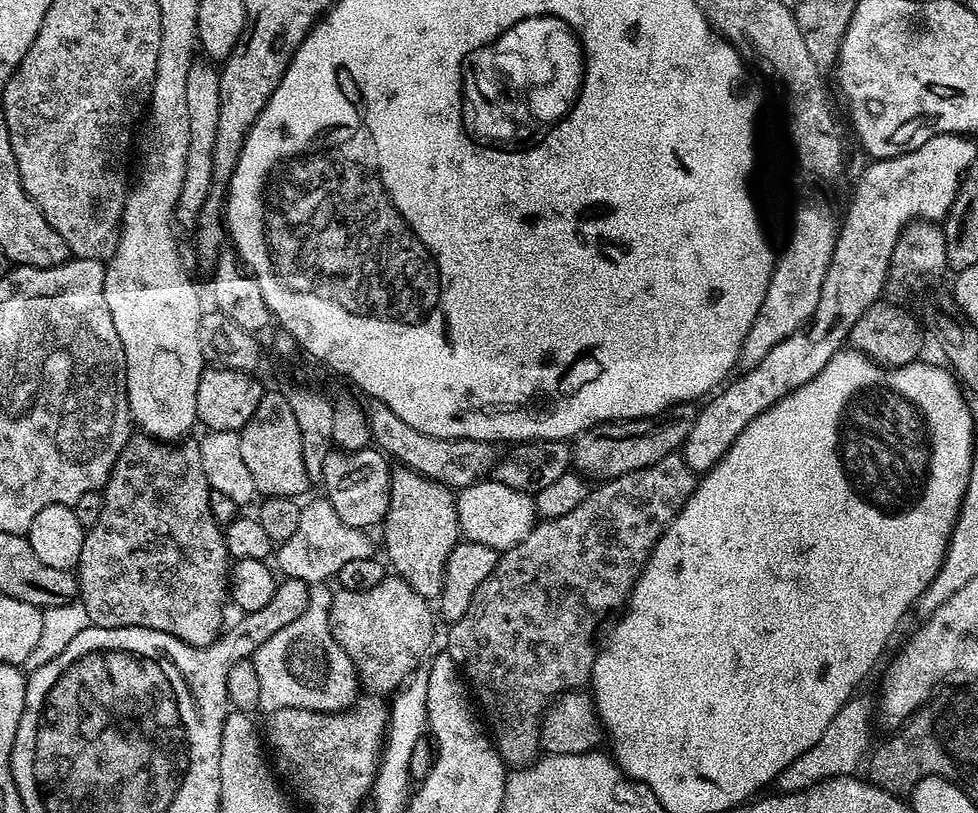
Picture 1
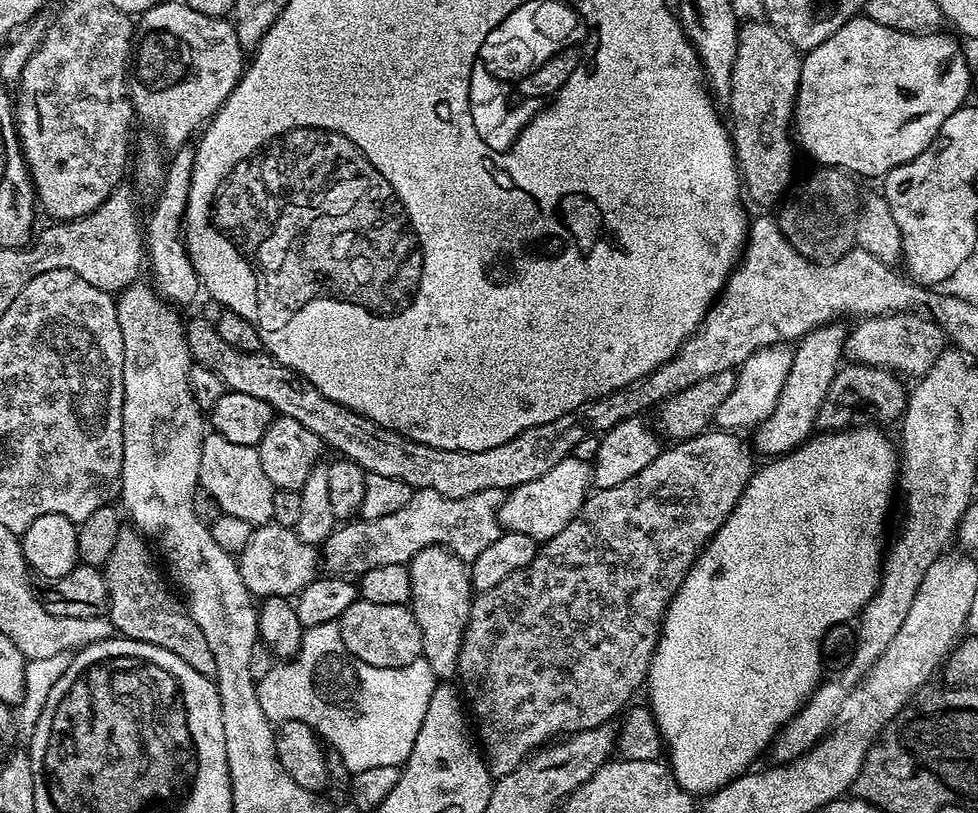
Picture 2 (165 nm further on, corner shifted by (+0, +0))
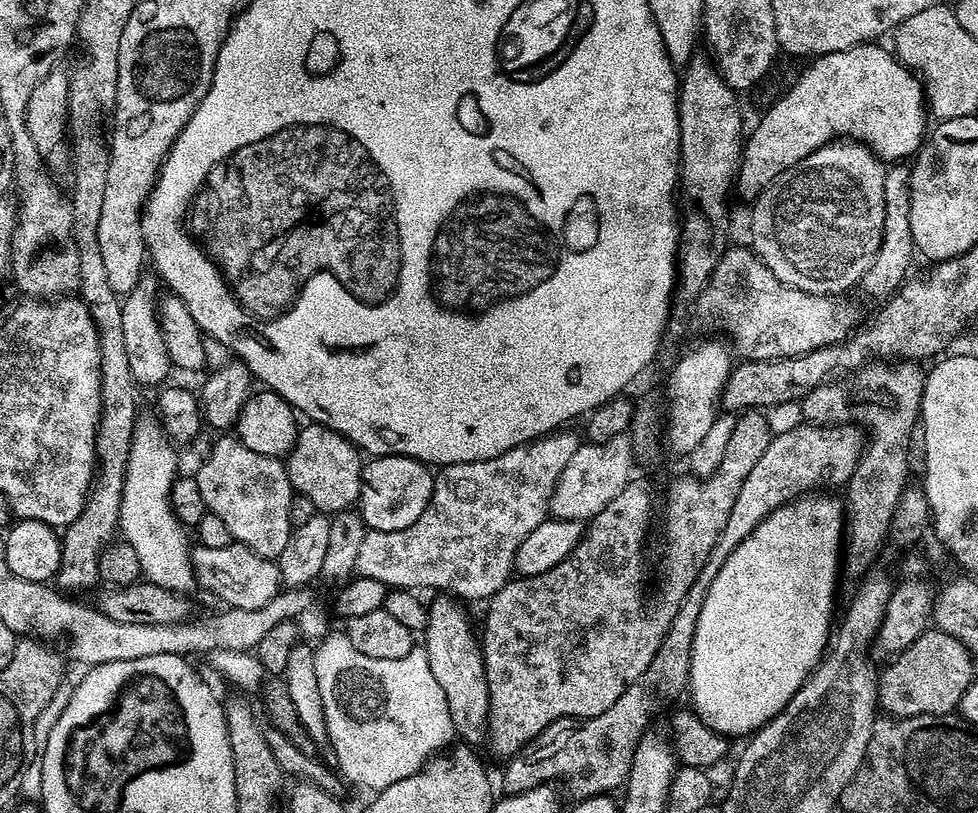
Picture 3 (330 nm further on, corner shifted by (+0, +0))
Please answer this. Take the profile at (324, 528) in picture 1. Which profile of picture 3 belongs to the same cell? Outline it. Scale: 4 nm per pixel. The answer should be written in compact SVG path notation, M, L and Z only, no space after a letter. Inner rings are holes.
M232 543L222 550L210 550L199 546L192 548L192 567L199 587L209 588L229 608L258 610L282 591L280 565L275 559L259 556L245 546Z

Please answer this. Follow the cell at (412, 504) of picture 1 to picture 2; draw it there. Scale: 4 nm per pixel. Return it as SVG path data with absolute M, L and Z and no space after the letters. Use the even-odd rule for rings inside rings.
M439 546L418 550L407 566L412 595L410 607L418 622L418 630L422 630L422 658L430 662L430 670L437 678L455 677L462 638L474 599L469 569L465 561L459 560L448 548Z

